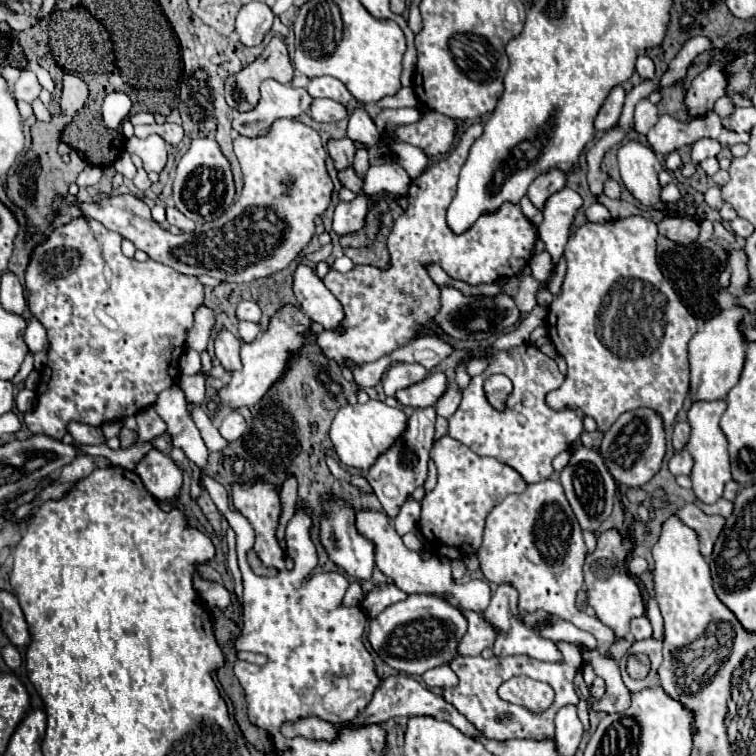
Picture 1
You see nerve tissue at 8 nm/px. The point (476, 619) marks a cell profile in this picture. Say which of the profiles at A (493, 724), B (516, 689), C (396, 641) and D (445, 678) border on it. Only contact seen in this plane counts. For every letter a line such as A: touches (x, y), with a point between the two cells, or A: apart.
A: touches (469, 655)
B: apart
C: touches (464, 633)
D: apart

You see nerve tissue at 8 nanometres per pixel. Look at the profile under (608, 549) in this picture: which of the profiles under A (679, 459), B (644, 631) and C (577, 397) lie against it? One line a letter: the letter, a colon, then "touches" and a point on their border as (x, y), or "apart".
A: apart
B: touches (631, 620)
C: apart

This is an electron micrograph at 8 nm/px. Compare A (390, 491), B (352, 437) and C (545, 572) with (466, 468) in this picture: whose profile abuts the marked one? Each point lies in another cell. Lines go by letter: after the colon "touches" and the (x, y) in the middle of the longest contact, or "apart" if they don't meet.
A: touches (430, 450)
B: apart
C: touches (492, 509)

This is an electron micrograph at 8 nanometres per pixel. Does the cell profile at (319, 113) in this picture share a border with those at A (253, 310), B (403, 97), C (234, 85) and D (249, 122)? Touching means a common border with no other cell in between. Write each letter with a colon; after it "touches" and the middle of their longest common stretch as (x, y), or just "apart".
A: apart
B: apart
C: apart
D: touches (309, 106)

